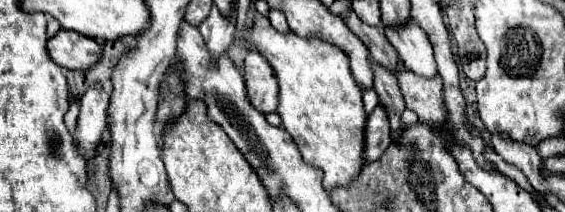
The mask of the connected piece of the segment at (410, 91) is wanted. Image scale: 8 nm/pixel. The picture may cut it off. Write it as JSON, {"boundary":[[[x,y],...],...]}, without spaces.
{"boundary":[[[399,62],[399,68],[395,68],[393,74],[399,82],[407,108],[413,110],[421,122],[429,122],[433,126],[439,126],[445,122],[445,106],[441,100],[439,76],[433,76],[433,78],[417,76],[403,62]]]}

